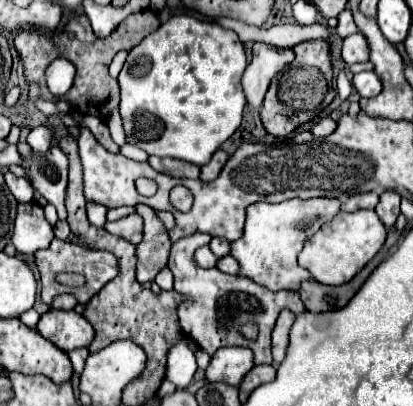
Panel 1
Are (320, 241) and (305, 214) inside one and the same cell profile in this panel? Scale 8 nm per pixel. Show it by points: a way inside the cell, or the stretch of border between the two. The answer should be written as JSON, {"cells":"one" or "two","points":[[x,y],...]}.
{"cells":"two","points":[[310,279],[309,271],[299,266],[299,252],[303,249],[305,242],[315,232],[318,232],[325,222],[332,220],[340,211]]}

